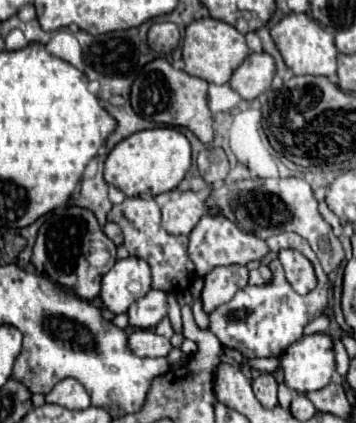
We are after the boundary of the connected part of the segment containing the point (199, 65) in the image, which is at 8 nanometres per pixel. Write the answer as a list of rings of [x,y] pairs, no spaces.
[[[204,17],[186,27],[186,35],[184,35],[184,43],[182,43],[182,59],[186,63],[184,71],[188,75],[200,77],[208,83],[224,85],[230,81],[234,69],[242,65],[242,61],[248,57],[248,53],[250,53],[250,49],[244,43],[244,35],[228,23],[216,21],[212,17]]]

